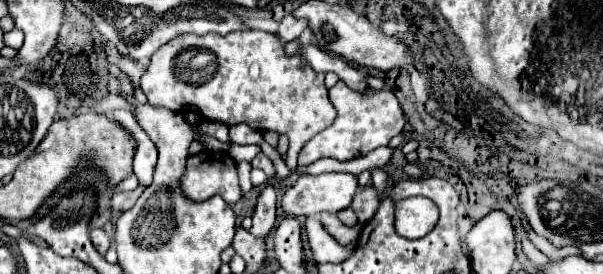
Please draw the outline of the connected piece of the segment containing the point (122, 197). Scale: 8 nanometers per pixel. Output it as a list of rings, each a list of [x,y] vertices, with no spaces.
[[[136,188],[134,192],[126,192],[126,194],[122,194],[122,192],[114,192],[112,198],[110,198],[110,208],[116,210],[116,212],[130,210],[130,208],[136,204],[136,200],[138,200],[140,194],[142,194],[142,188]]]

